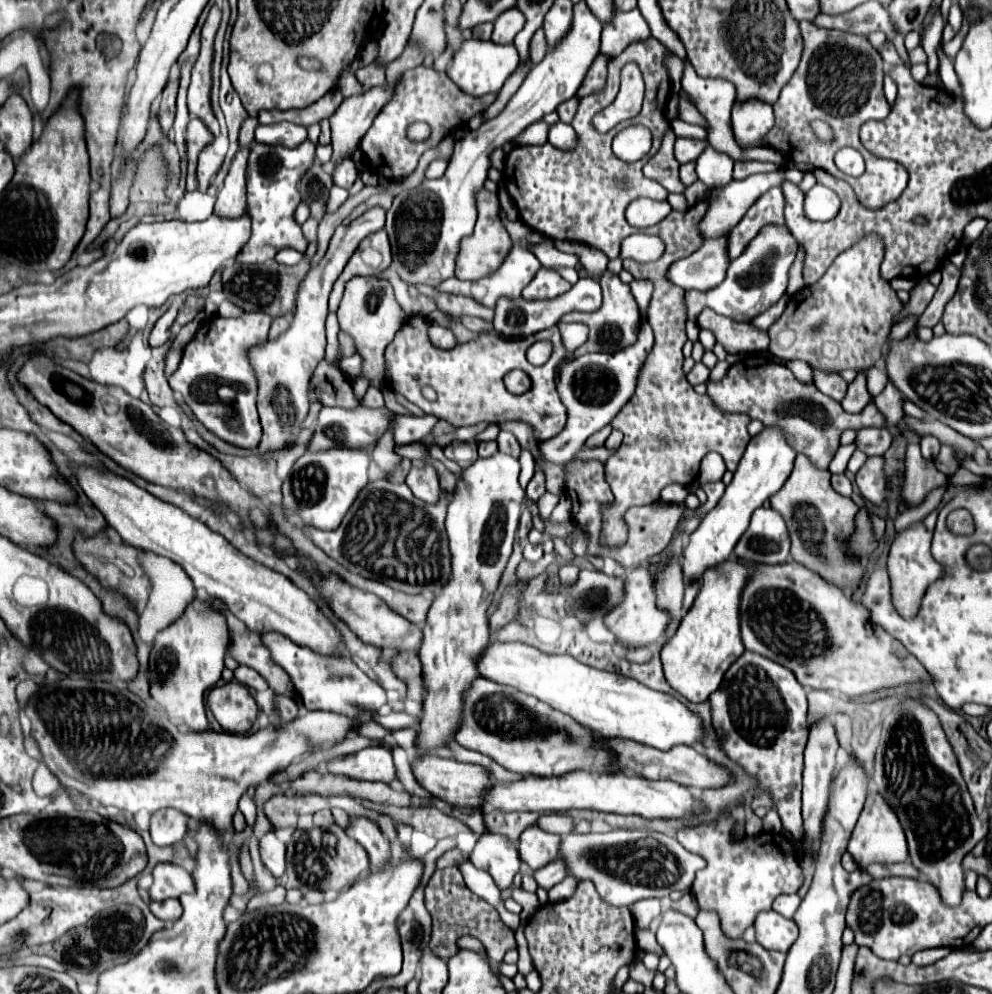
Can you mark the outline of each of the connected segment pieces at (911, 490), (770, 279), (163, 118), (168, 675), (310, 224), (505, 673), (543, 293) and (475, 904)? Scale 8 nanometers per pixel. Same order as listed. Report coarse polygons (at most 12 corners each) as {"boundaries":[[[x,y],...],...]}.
{"boundaries":[[[912,429],[904,461],[904,497],[920,505],[932,489],[948,481],[934,463],[920,455],[920,437]],[[766,225],[710,293],[686,293],[704,307],[752,321],[788,285],[796,239]],[[172,77],[162,93],[158,121],[168,137],[174,113],[178,79]],[[192,599],[156,635],[152,699],[206,731],[230,629]],[[318,161],[300,181],[310,205],[302,225],[306,241],[316,239],[332,175]],[[492,643],[482,677],[604,737],[666,751],[704,735],[636,679]],[[554,269],[524,287],[524,299],[556,299],[572,285]],[[458,867],[436,869],[424,903],[432,915],[428,945],[458,953],[472,935],[488,957],[516,947],[514,931],[466,887]]]}

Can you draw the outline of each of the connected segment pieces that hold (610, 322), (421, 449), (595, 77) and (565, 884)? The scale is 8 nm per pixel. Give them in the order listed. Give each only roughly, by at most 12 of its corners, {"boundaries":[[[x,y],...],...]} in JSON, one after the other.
{"boundaries":[[[604,271],[598,311],[562,319],[590,329],[574,353],[616,353],[636,343],[640,311],[630,285]],[[424,443],[396,447],[410,461],[428,457]],[[598,55],[576,97],[600,93],[606,87],[608,55]],[[566,877],[550,889],[550,901],[566,901],[578,887],[576,877]]]}

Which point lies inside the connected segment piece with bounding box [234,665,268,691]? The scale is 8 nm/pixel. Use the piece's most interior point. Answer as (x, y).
(246, 676)

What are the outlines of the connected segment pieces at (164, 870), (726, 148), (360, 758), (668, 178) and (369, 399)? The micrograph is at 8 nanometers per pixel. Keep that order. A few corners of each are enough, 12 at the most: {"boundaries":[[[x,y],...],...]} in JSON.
{"boundaries":[[[174,863],[154,867],[154,901],[194,893],[192,873]],[[684,61],[682,89],[708,119],[708,143],[734,161],[782,163],[772,149],[742,151],[730,129],[736,87],[698,77]],[[370,747],[328,763],[362,781],[396,781],[392,753]],[[674,131],[662,139],[660,151],[644,165],[644,175],[670,193],[684,193],[674,157]],[[368,387],[360,403],[366,407],[382,407],[380,389]]]}

